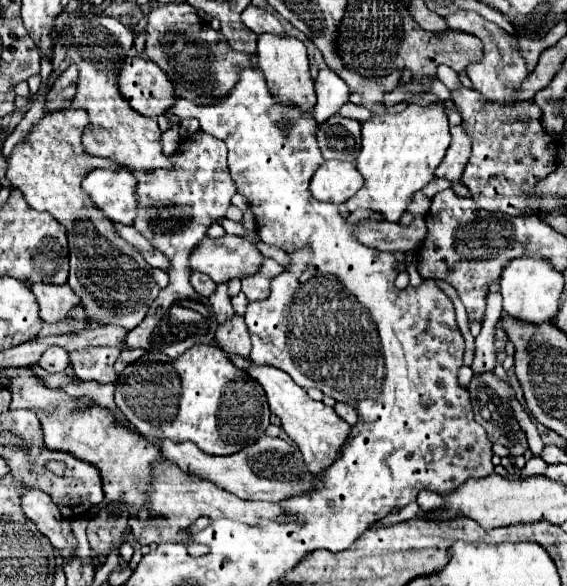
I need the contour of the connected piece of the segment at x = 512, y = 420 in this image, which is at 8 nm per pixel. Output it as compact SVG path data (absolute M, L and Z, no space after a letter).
M484 371L484 373L478 373L472 377L468 393L470 393L472 407L474 407L474 417L486 429L488 439L492 443L502 443L504 447L508 447L512 457L524 455L528 451L528 441L526 441L526 433L520 429L516 415L514 415L514 409L510 405L510 397L514 393L512 385L504 379L498 379L492 371Z

